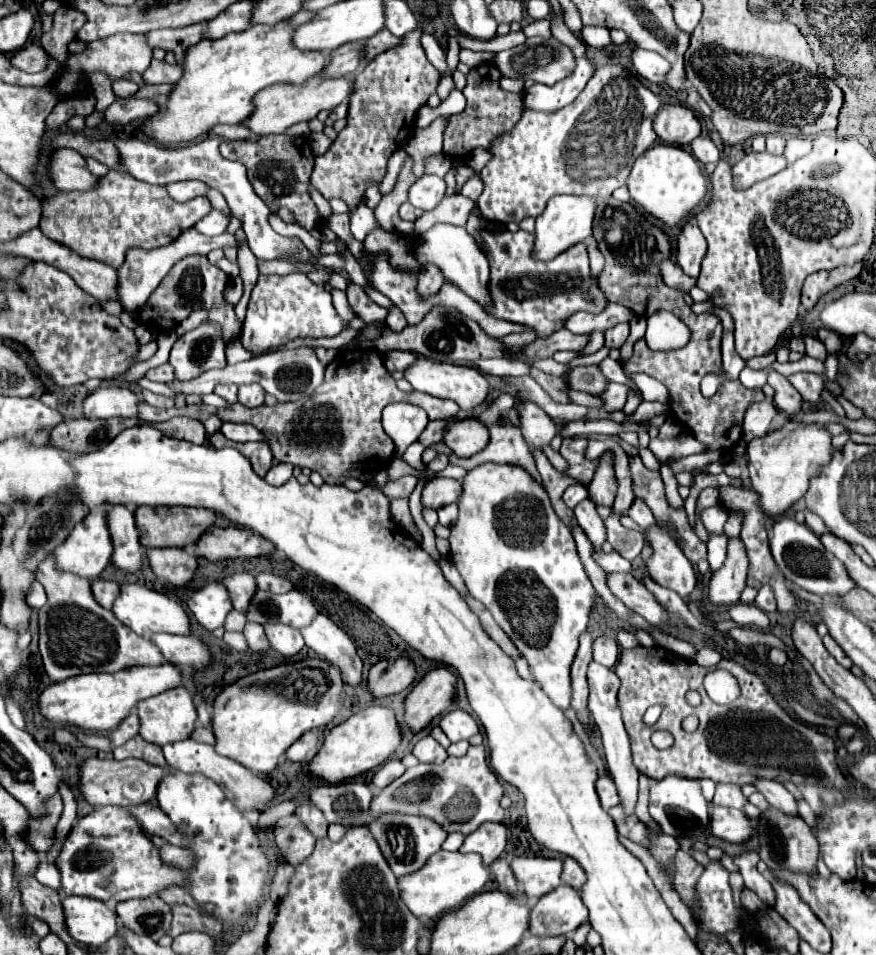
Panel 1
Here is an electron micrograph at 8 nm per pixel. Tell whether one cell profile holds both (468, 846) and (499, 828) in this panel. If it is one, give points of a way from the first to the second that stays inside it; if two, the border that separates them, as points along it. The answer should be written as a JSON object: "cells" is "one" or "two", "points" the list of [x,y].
{"cells":"one","points":[[482,848]]}

